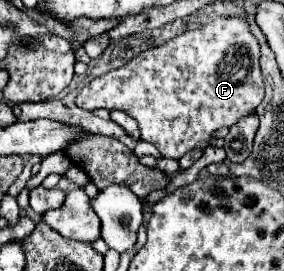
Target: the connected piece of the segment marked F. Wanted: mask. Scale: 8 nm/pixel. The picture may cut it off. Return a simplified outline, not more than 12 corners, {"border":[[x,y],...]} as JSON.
{"border":[[216,18],[90,80],[180,160],[264,98],[244,18]]}

